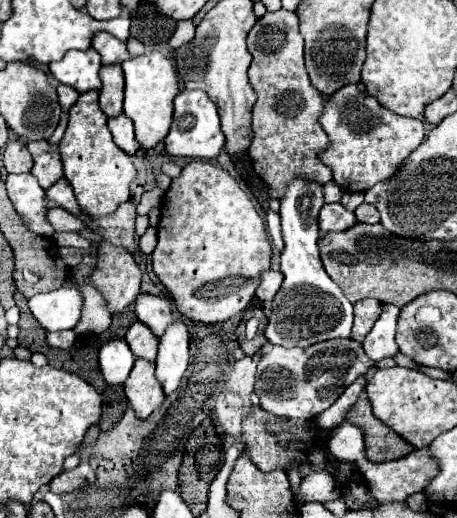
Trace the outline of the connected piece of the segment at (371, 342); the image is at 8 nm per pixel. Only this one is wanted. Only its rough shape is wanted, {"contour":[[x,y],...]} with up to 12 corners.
{"contour":[[382,305],[382,315],[362,347],[372,361],[398,353],[394,331],[398,307]]}

